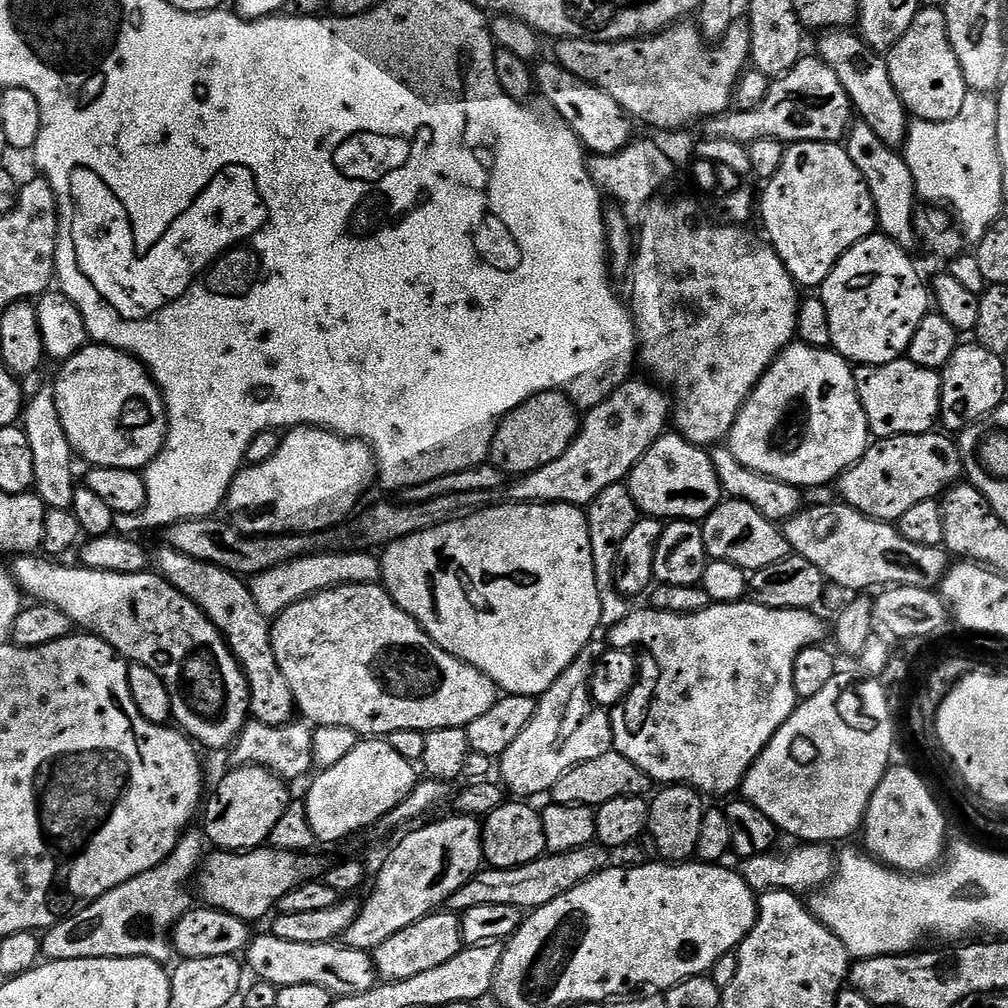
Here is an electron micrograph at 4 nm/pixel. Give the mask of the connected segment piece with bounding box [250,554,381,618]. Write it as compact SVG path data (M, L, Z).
M309 554L291 560L277 568L271 568L253 575L250 580L252 597L258 602L258 610L269 618L275 618L294 602L314 592L323 592L325 588L334 588L338 584L374 584L381 579L379 563L372 564L324 564L325 557Z

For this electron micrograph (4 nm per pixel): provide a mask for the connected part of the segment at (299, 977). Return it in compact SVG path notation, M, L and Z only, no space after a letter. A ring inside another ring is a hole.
M256 934L248 942L247 956L250 972L252 967L251 975L257 980L270 982L275 988L311 982L314 986L326 986L326 990L330 990L333 997L337 997L366 994L366 990L370 990L378 982L371 955L357 948L349 948L343 942L285 942L283 938L271 934Z

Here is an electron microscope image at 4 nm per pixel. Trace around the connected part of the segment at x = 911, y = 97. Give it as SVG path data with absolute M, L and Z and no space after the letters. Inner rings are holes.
M921 7L914 22L910 22L910 30L906 30L895 46L888 49L886 59L890 82L894 82L898 98L902 98L915 119L946 122L958 118L958 110L962 110L970 89L966 86L966 78L962 78L962 66L958 66L954 46L950 46L943 7Z

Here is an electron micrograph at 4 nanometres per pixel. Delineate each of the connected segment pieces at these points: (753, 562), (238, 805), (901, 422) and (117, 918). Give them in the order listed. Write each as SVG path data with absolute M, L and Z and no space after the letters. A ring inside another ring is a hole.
M721 499L719 506L702 521L702 527L709 557L722 562L734 562L734 566L743 568L749 574L759 568L774 566L774 562L782 562L790 554L783 531L773 521L758 514L750 502Z
M242 764L231 769L216 784L216 789L211 789L206 803L202 808L202 820L204 816L203 835L207 843L213 849L221 852L248 852L252 848L262 848L268 844L270 830L274 830L274 825L282 819L282 814L286 814L286 806L290 802L288 796L289 785L270 770L262 766L253 764Z
M901 358L889 364L857 367L855 374L858 398L862 402L862 410L866 410L868 430L873 437L920 436L937 427L940 419L940 372L937 369L918 366L913 360Z
M189 830L176 849L158 866L122 882L114 890L102 894L91 904L59 920L42 936L42 956L50 960L82 958L150 958L168 962L173 959L172 928L182 914L193 907L188 897L188 880L195 877L200 861L206 855L206 840L199 831Z

